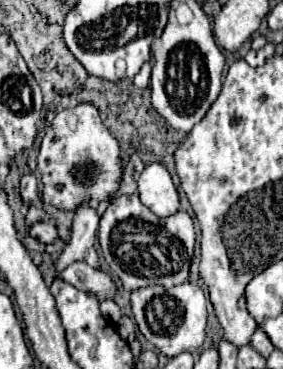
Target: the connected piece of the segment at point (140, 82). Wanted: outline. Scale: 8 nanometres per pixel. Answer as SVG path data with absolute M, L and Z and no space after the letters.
M150 63L142 65L142 69L136 73L134 77L134 87L138 89L146 89L150 85Z

